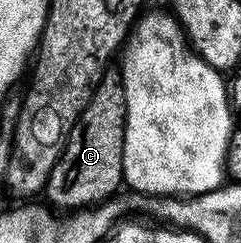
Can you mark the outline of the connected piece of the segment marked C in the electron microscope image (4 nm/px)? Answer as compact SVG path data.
M110 68L95 88L91 100L87 100L87 108L83 108L77 117L77 123L65 139L65 147L47 180L43 198L50 207L61 212L84 210L114 197L122 189L126 116L127 96L121 83L121 72Z

